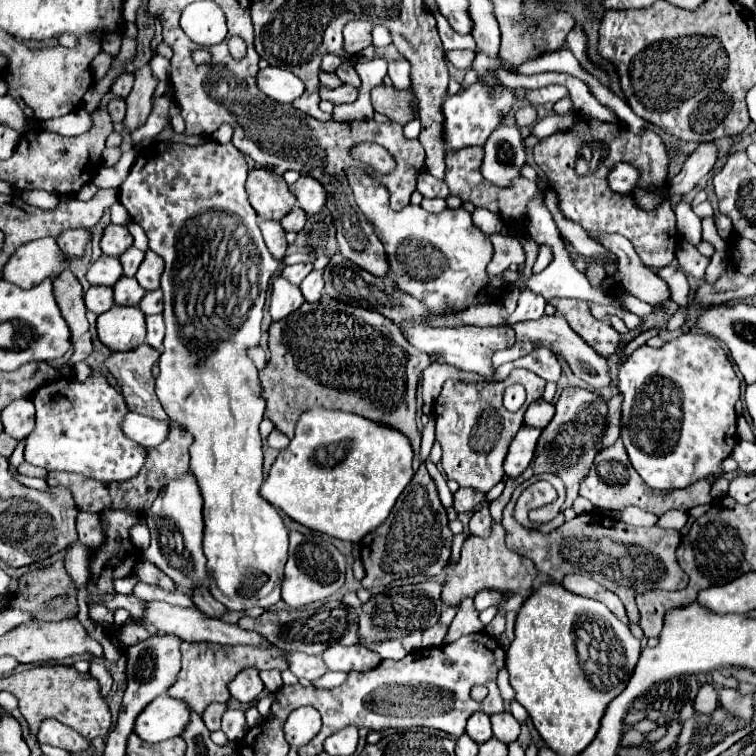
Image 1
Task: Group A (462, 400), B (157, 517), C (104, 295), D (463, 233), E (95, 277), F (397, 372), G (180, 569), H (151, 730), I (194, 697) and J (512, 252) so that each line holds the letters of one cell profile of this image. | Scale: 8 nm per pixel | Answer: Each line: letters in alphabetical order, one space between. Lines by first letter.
A
B G
C
D
E
F
H
I
J

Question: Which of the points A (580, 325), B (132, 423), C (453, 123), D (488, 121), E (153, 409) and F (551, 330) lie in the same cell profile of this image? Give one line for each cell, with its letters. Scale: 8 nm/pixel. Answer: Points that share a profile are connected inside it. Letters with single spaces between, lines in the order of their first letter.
A
B
C D
E
F

